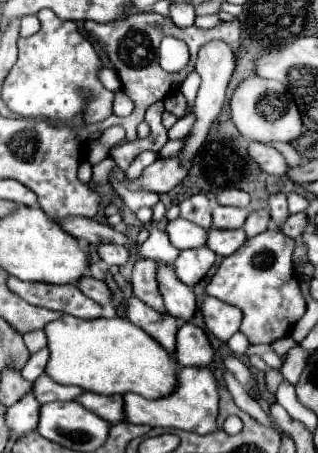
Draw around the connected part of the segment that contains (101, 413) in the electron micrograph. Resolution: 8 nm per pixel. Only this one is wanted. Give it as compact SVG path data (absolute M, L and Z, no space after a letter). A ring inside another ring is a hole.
M84 391L80 397L76 397L76 403L82 403L86 409L96 413L104 421L108 421L110 425L124 421L122 395L100 395L100 393Z

